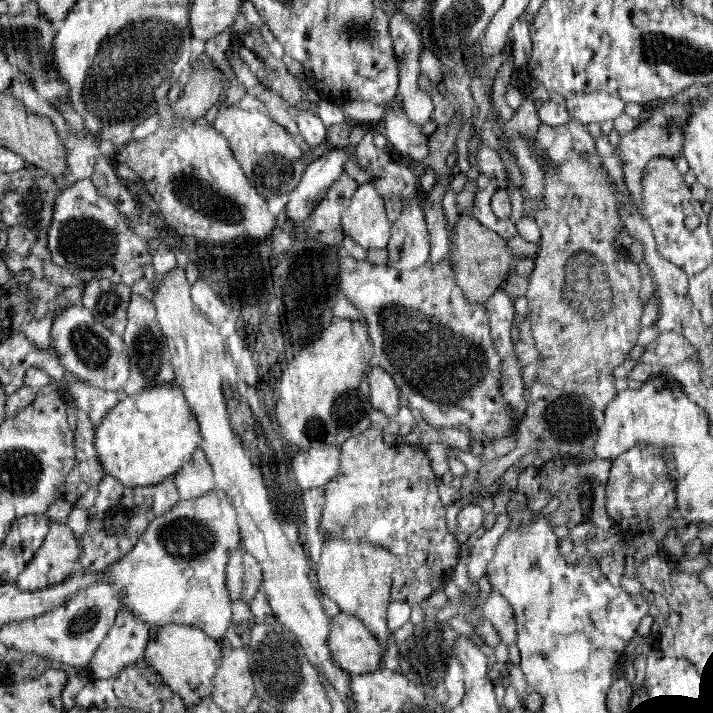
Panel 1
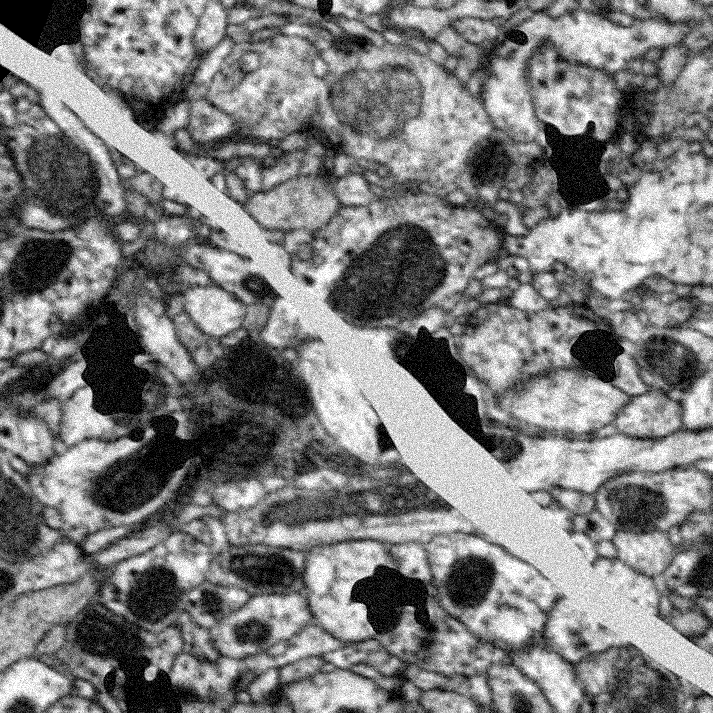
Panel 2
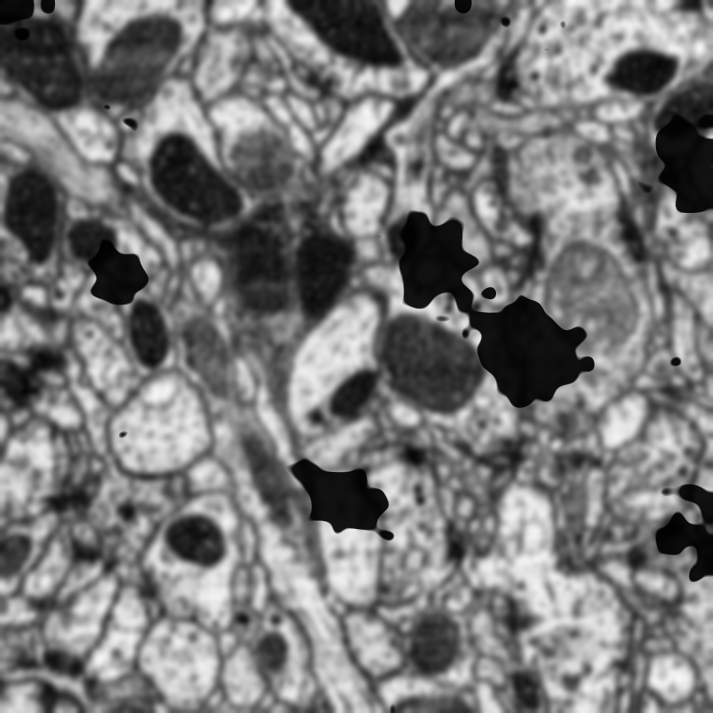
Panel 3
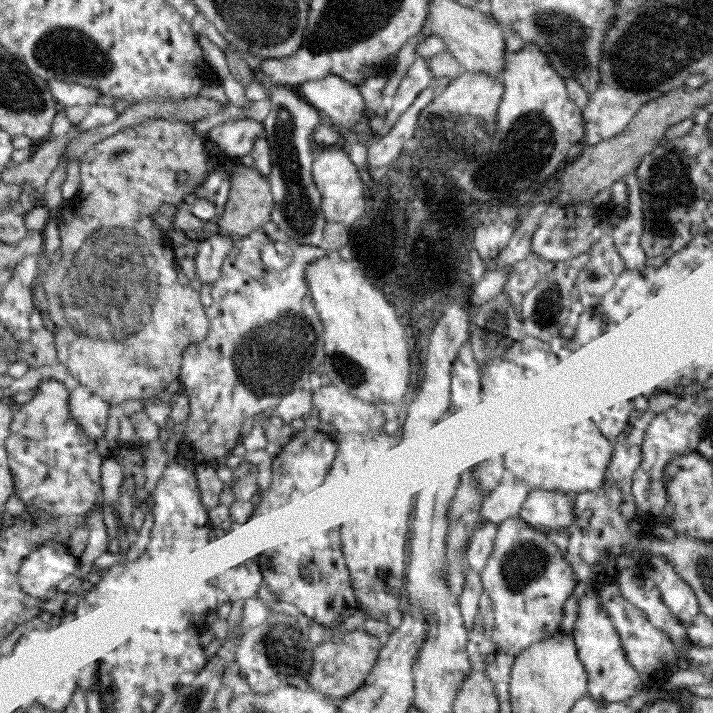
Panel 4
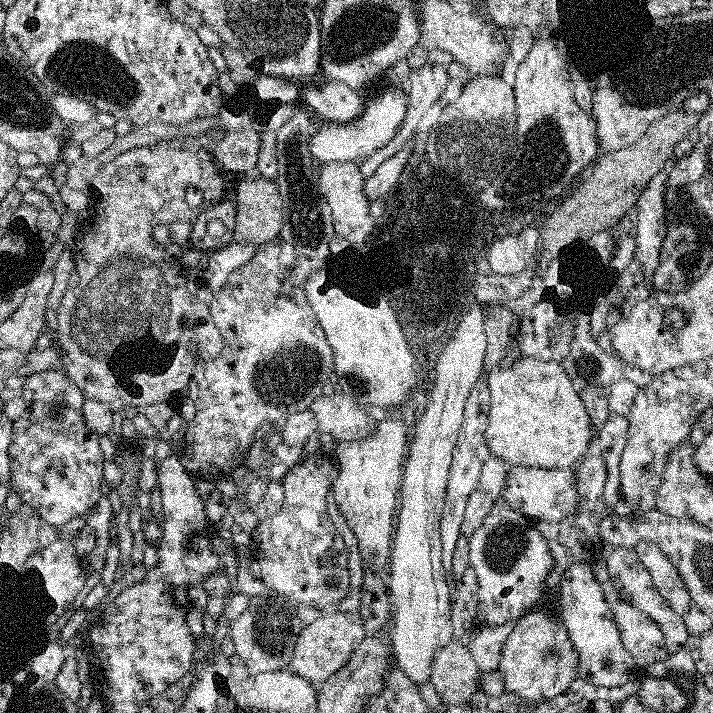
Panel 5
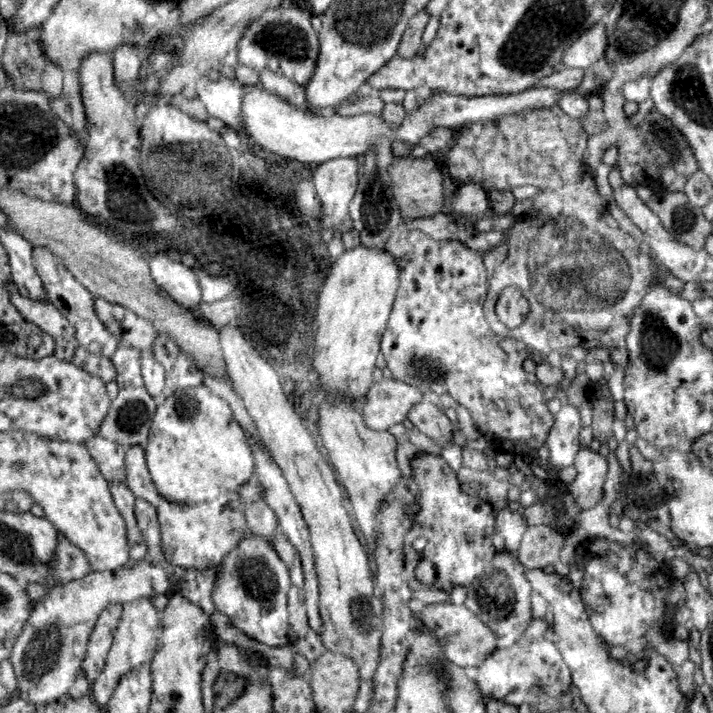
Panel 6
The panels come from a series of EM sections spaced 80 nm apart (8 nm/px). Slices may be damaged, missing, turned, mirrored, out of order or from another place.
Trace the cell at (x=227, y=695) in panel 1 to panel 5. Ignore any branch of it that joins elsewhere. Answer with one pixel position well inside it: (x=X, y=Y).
(x=452, y=673)

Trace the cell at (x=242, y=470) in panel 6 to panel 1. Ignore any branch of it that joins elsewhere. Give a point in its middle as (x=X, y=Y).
(x=144, y=440)

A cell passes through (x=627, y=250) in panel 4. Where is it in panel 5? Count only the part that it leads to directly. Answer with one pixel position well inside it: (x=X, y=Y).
(x=650, y=231)

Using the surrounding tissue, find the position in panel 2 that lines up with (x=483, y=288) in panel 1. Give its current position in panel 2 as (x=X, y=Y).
(x=339, y=204)

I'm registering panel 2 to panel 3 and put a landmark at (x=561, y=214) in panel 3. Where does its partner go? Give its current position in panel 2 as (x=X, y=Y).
(x=297, y=101)

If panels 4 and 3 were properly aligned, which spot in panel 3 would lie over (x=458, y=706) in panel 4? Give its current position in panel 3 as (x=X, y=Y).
(x=269, y=679)

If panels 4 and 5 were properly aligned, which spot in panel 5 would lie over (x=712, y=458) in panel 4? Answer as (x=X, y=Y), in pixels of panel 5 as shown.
(x=700, y=436)

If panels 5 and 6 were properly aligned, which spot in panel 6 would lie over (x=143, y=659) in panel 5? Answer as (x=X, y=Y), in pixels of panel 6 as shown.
(x=628, y=607)

